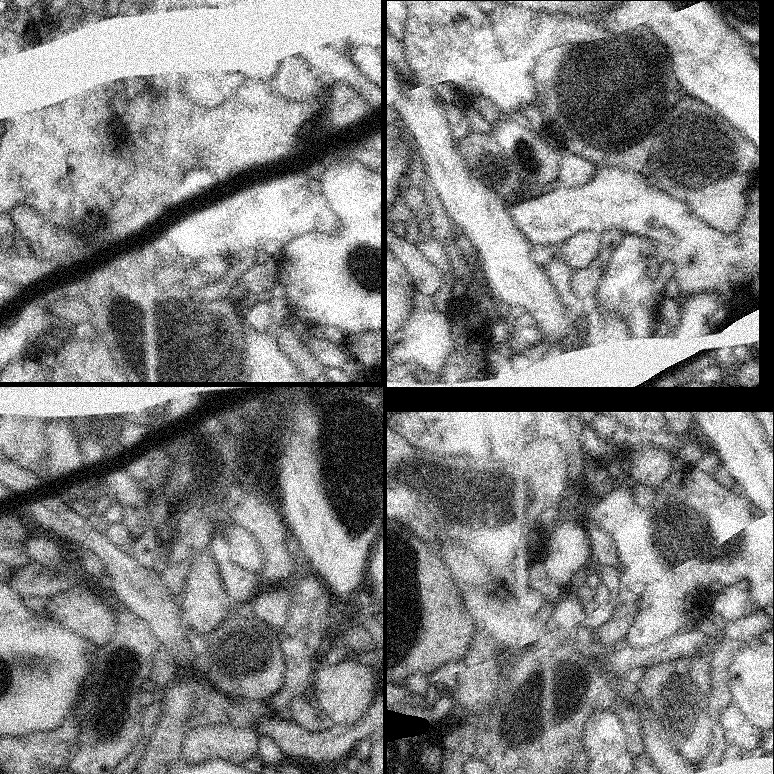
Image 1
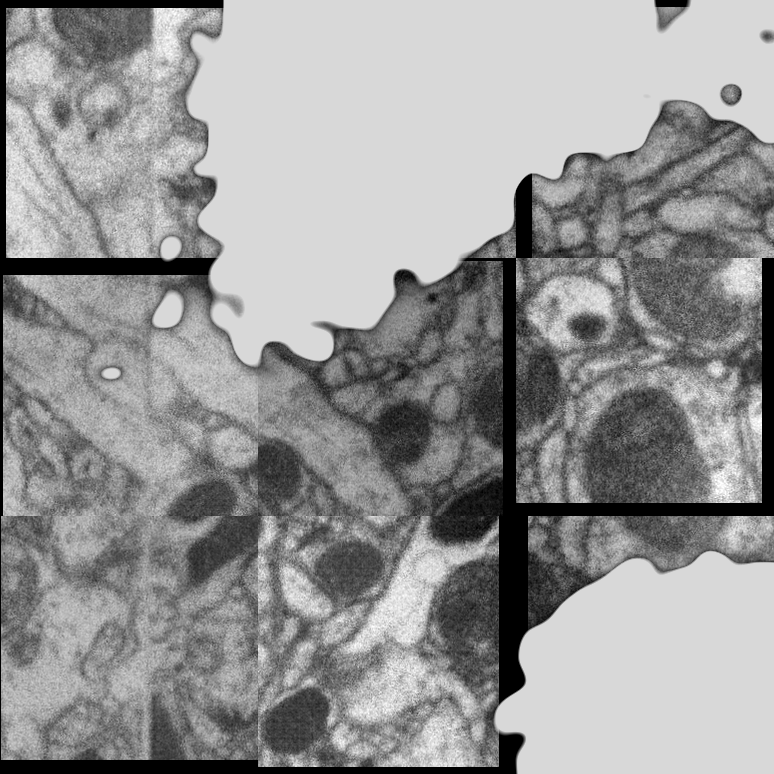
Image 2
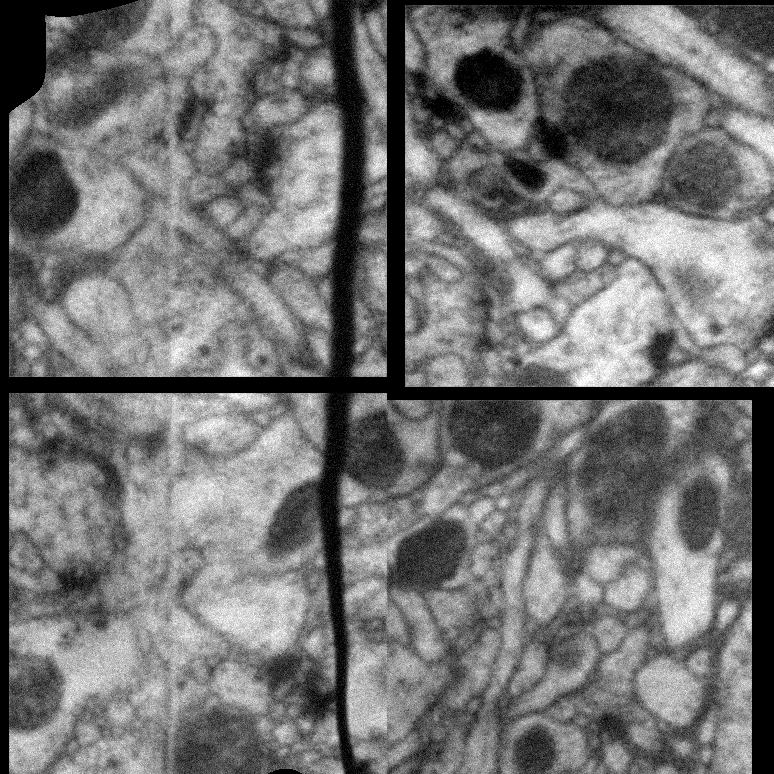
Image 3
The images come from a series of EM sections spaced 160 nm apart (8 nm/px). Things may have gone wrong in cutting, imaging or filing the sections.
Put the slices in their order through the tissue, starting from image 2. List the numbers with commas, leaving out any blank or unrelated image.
2, 3, 1

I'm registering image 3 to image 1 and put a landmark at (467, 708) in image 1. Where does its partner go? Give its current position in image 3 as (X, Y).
(83, 296)

